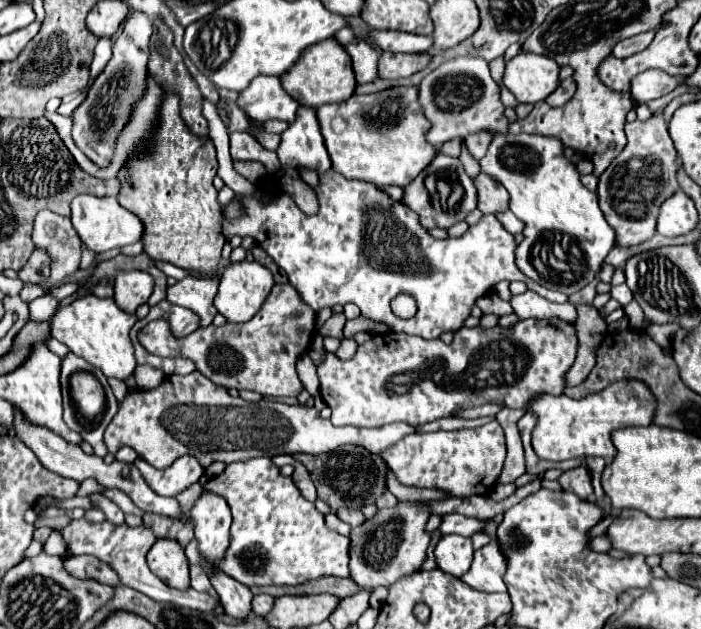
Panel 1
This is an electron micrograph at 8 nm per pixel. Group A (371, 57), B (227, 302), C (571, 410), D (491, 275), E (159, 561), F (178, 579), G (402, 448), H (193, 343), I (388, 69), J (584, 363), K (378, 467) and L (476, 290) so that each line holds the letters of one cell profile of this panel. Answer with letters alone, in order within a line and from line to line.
A
B
C
D L
E F
G
H
I
J
K

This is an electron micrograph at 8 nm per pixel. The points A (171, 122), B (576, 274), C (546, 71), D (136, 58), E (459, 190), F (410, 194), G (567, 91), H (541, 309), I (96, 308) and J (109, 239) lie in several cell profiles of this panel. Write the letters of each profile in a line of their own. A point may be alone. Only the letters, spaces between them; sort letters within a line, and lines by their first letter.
A
B
C
D
E F
G
H
I
J

